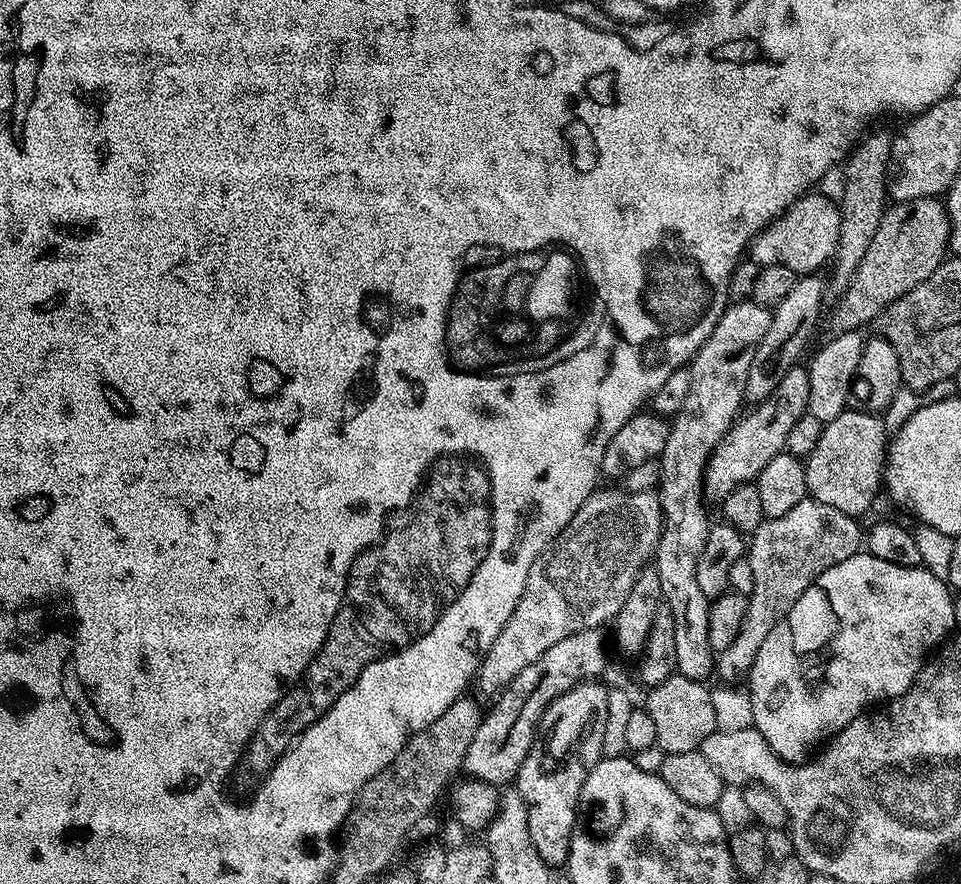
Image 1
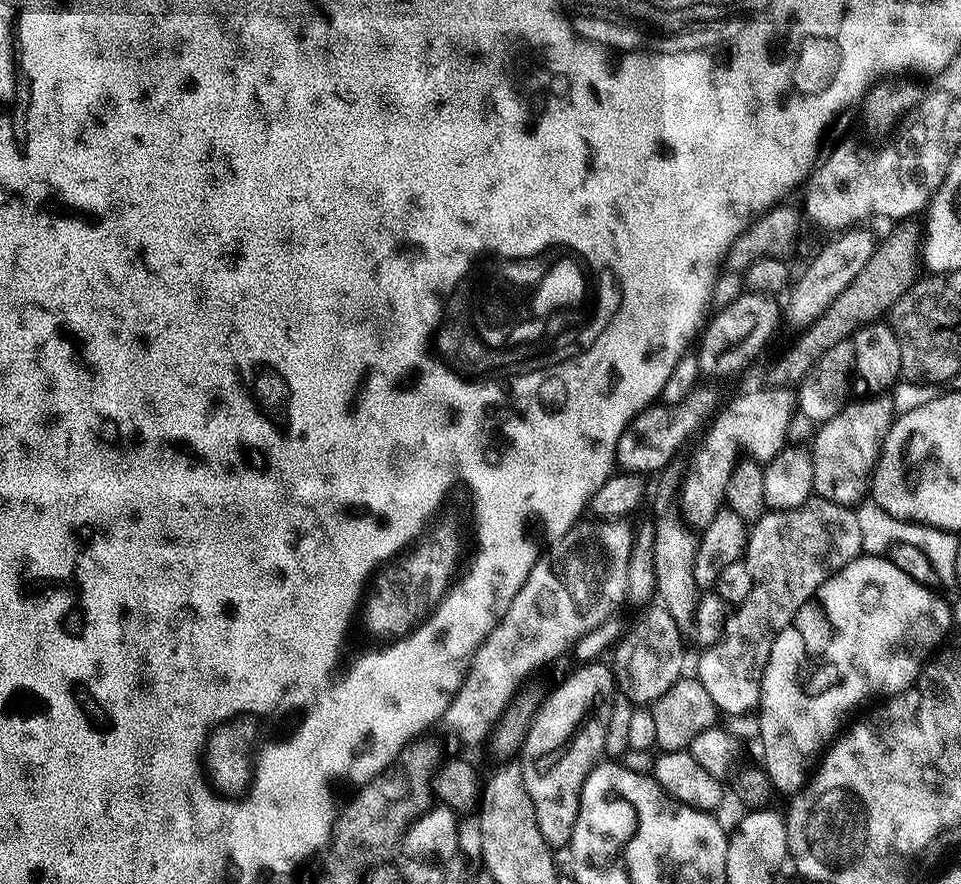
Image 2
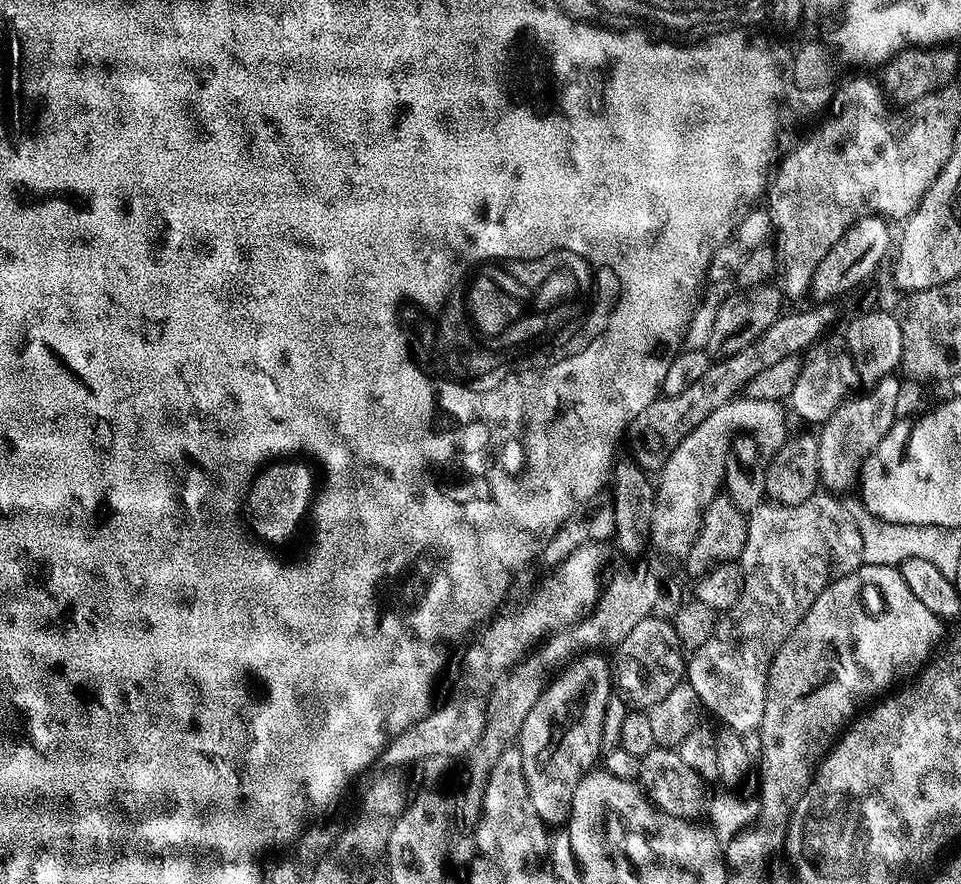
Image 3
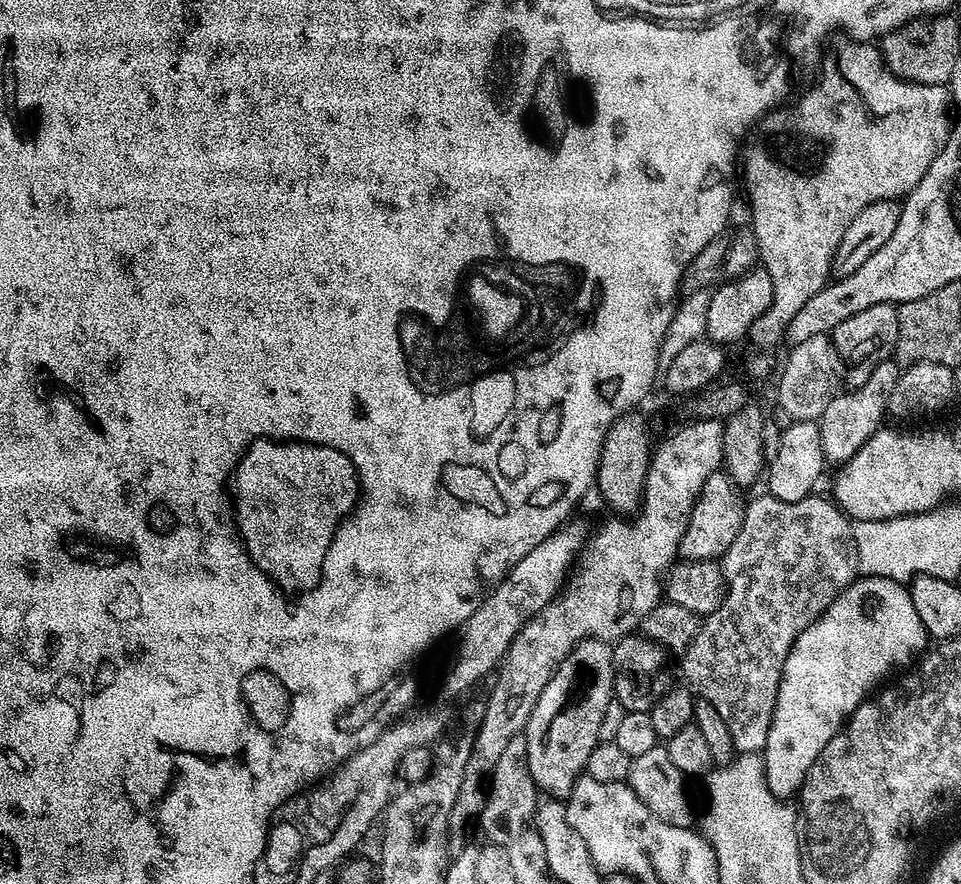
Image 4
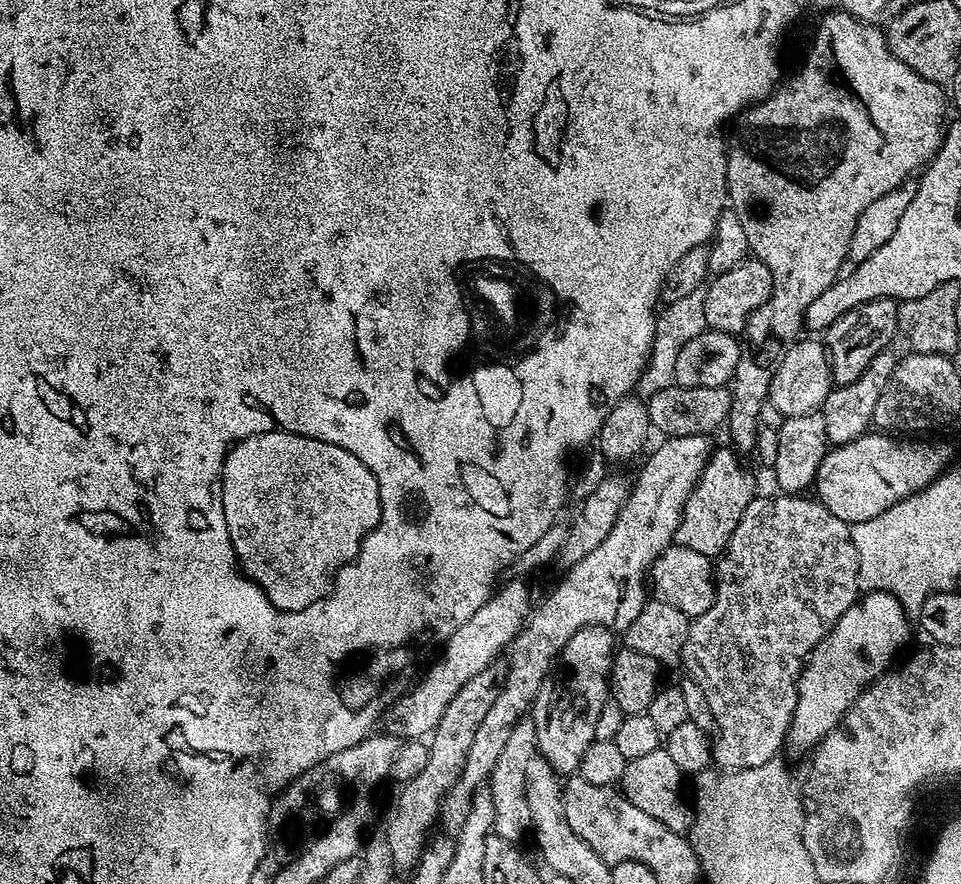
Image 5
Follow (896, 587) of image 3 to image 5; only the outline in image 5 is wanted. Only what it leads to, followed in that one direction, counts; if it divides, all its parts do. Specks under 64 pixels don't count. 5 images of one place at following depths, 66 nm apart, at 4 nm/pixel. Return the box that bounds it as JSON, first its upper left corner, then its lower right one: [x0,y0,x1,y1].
[787,590,909,752]

